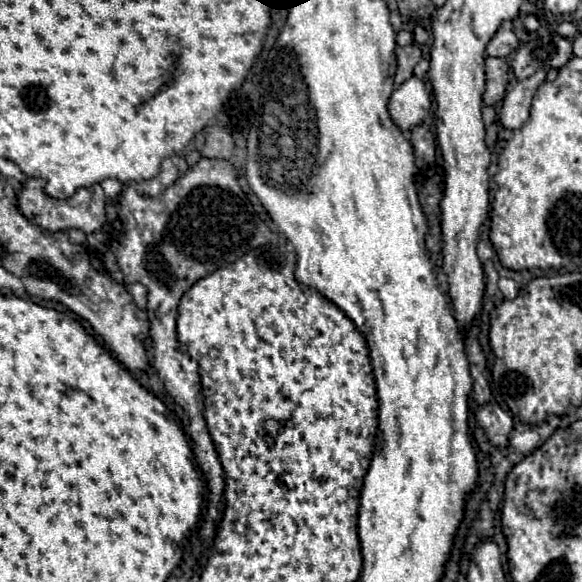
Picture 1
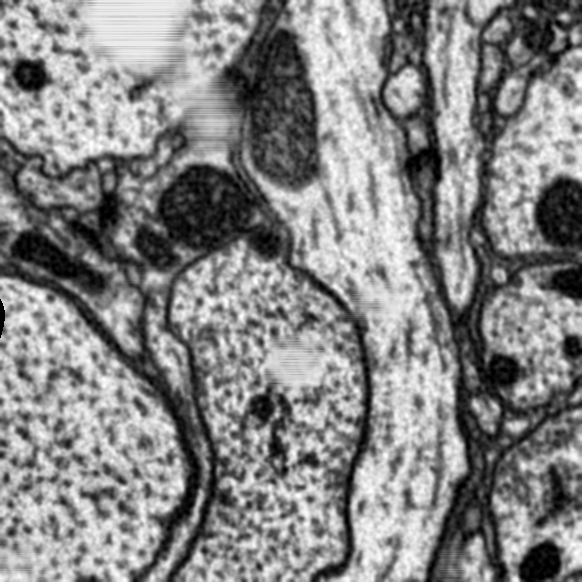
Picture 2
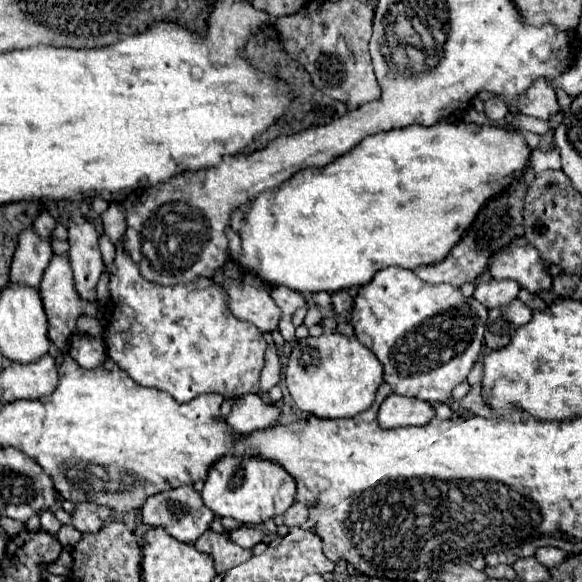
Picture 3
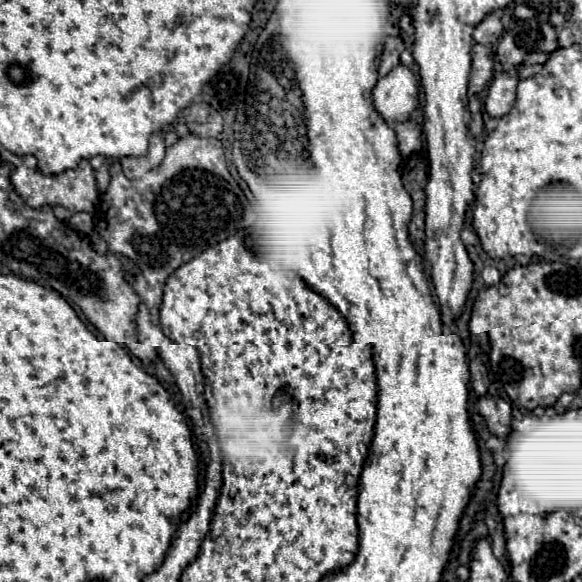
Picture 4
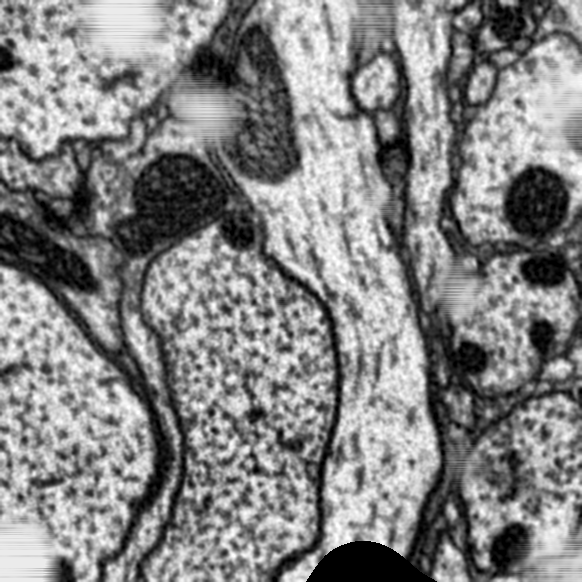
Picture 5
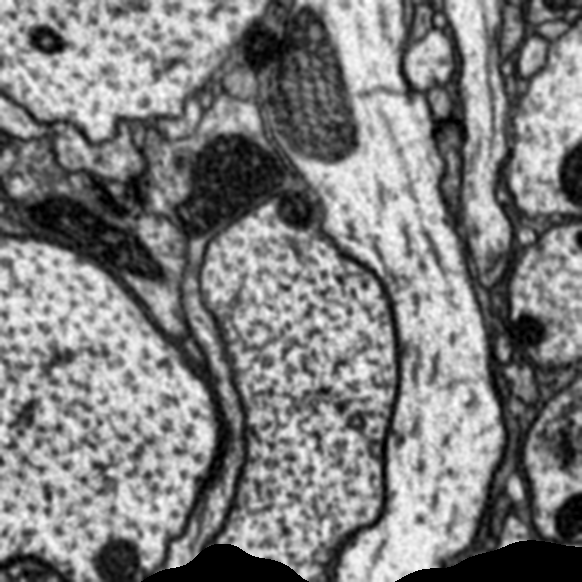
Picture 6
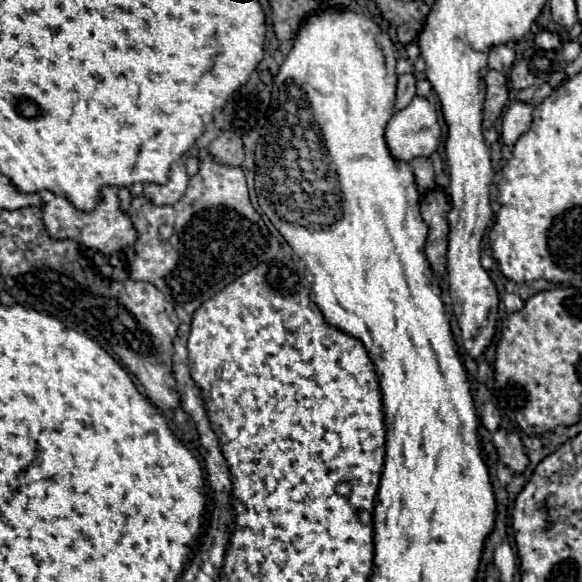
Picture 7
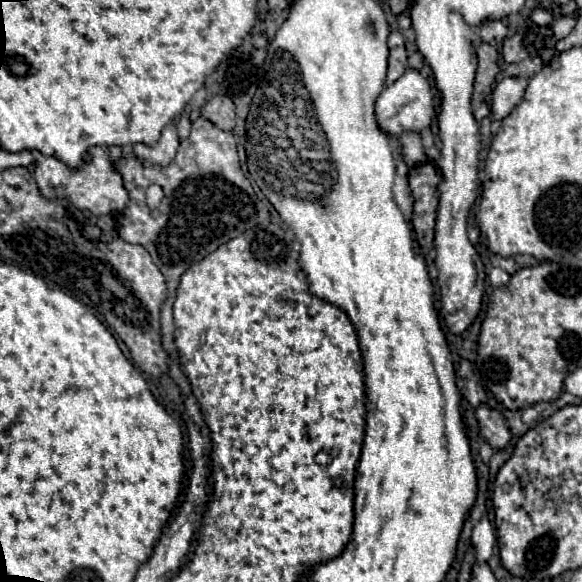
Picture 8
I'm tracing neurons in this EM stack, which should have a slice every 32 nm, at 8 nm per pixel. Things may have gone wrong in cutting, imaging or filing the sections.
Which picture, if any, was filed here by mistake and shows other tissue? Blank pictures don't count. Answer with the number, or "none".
3

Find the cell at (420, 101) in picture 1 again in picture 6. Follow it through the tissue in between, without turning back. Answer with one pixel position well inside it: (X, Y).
(428, 64)

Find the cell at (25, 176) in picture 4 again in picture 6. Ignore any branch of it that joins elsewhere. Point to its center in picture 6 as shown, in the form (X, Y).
(118, 159)

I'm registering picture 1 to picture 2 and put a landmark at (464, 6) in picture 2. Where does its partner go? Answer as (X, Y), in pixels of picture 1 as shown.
(467, 20)

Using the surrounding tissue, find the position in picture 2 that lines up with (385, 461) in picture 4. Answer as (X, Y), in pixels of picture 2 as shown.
(376, 461)

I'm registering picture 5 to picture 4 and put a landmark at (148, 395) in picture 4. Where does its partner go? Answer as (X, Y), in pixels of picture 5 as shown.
(109, 381)

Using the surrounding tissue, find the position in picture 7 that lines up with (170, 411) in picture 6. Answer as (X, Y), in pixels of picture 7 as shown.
(157, 480)

